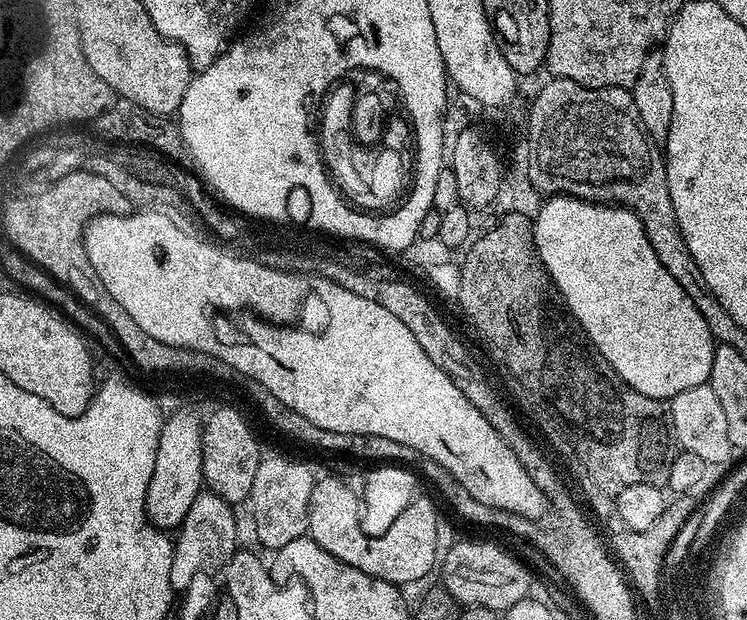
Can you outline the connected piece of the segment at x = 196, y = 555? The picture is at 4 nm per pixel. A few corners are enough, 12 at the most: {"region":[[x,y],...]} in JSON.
{"region":[[202,490],[180,525],[173,589],[222,572],[236,544],[233,505]]}

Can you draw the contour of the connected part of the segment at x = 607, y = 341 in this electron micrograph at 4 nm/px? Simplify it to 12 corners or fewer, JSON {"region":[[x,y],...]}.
{"region":[[548,196],[532,237],[633,393],[708,383],[716,349],[631,208]]}

